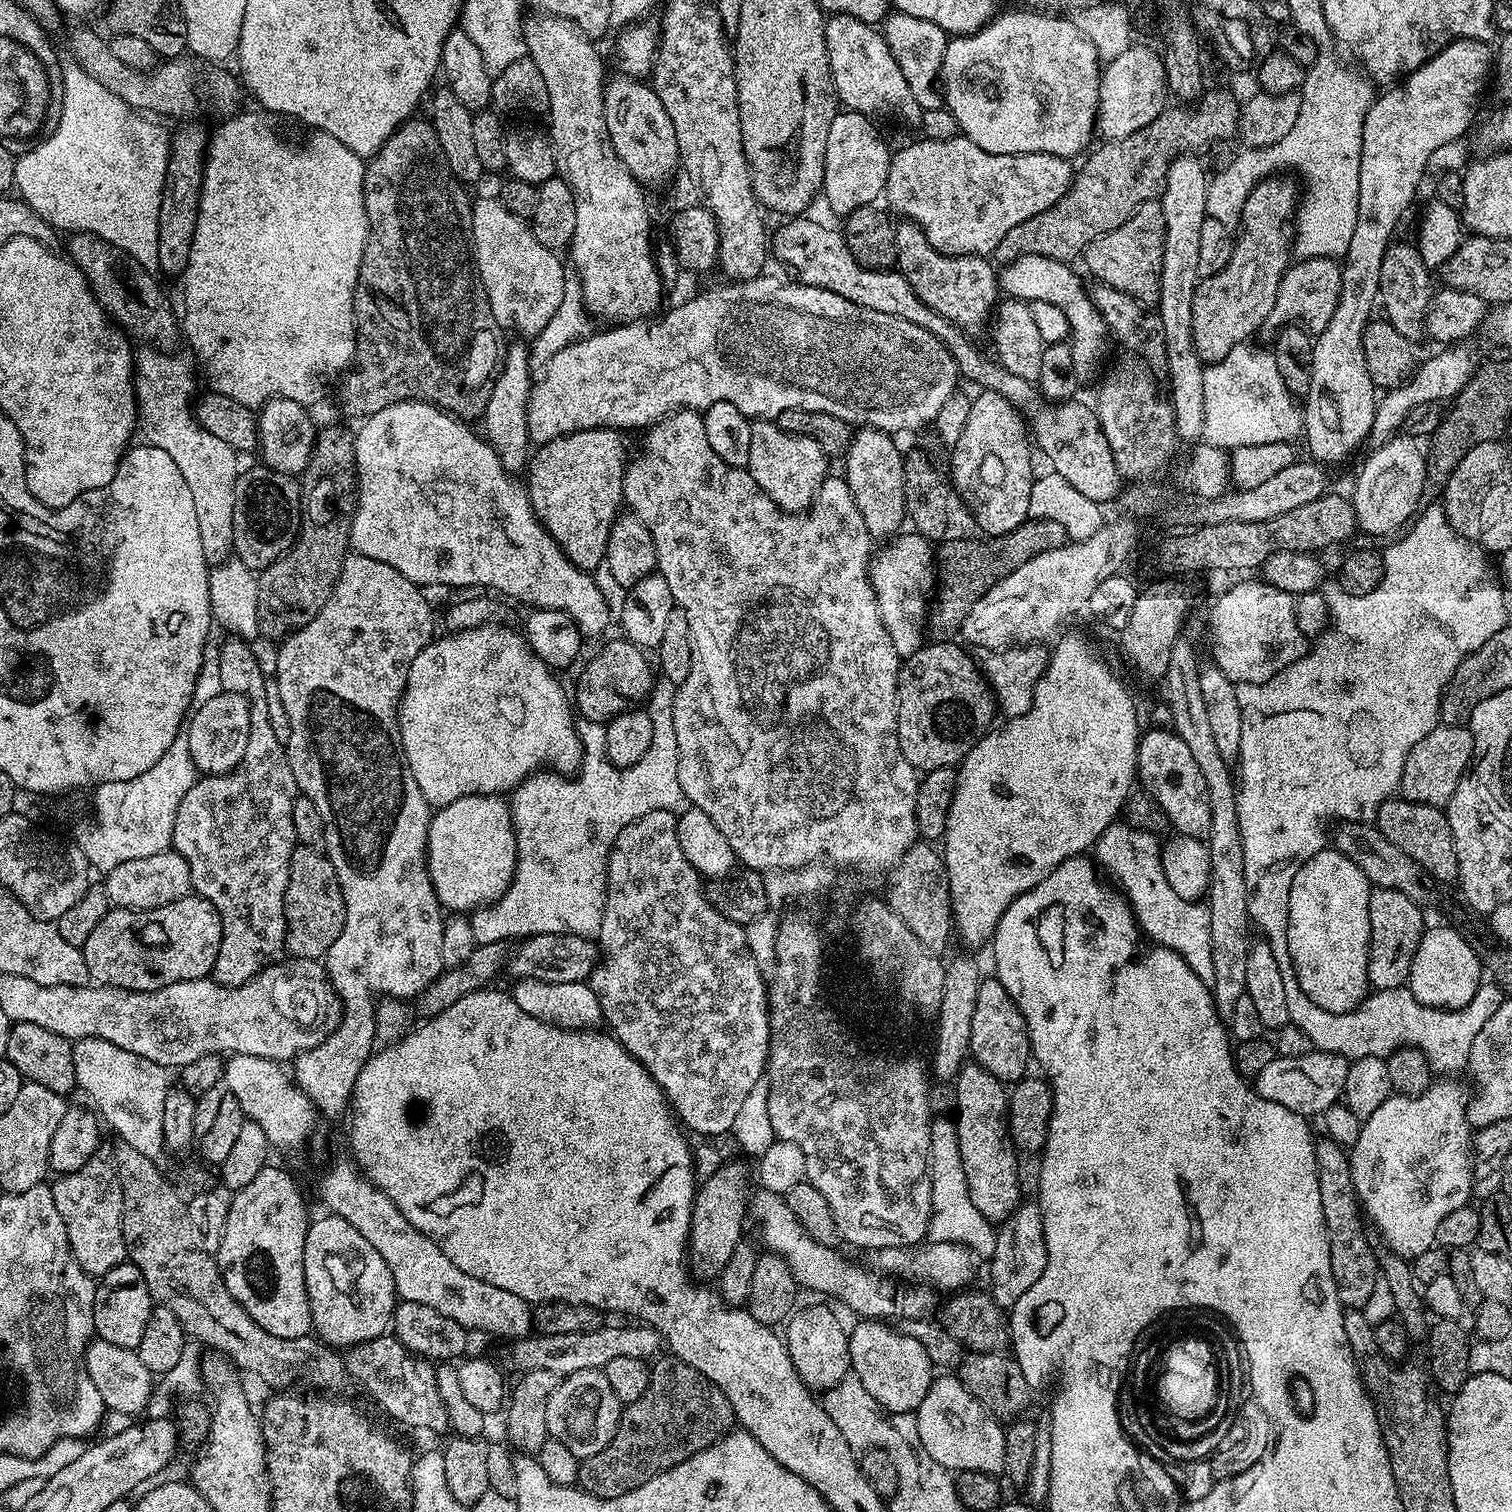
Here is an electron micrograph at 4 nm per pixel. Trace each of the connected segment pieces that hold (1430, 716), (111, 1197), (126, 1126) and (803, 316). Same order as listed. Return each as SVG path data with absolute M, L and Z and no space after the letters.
M1425 507L1423 511L1411 521L1410 527L1399 539L1400 538L1401 540L1398 541L1397 544L1390 545L1386 550L1383 549L1384 573L1382 574L1382 582L1378 582L1378 586L1374 590L1370 590L1370 594L1366 594L1365 596L1351 596L1343 592L1338 586L1332 586L1332 588L1325 587L1323 589L1324 601L1328 603L1330 627L1313 643L1317 643L1313 648L1311 645L1310 654L1308 654L1308 668L1300 668L1300 700L1308 700L1308 692L1356 692L1356 708L1364 708L1364 710L1360 710L1360 714L1348 716L1348 724L1346 724L1346 720L1342 720L1342 722L1332 722L1332 720L1328 720L1328 722L1326 722L1326 720L1322 720L1324 716L1316 714L1318 710L1298 710L1298 708L1292 710L1292 708L1288 708L1288 706L1290 706L1290 698L1279 697L1278 694L1272 693L1272 690L1264 684L1239 685L1238 691L1240 694L1240 705L1242 706L1242 746L1240 747L1240 755L1238 757L1238 769L1240 768L1240 776L1238 772L1237 803L1238 830L1244 838L1250 838L1250 836L1252 836L1252 842L1250 838L1251 923L1254 925L1255 931L1257 928L1257 930L1264 935L1261 937L1266 938L1270 950L1274 952L1274 958L1278 960L1278 970L1282 970L1282 982L1286 986L1288 1019L1295 1028L1300 1029L1301 1034L1306 1038L1310 1038L1313 1049L1317 1052L1338 1054L1344 1057L1345 1060L1351 1062L1358 1058L1366 1058L1367 1056L1382 1056L1387 1058L1391 1056L1392 1053L1398 1051L1399 1048L1416 1048L1425 1055L1433 1073L1456 1074L1452 1072L1463 1073L1465 1069L1467 1069L1468 1059L1470 1058L1470 1046L1474 1046L1474 1038L1478 1038L1478 1030L1482 1030L1482 1026L1486 1026L1486 1021L1494 1015L1494 1010L1498 1010L1498 1006L1506 998L1499 984L1495 982L1489 982L1489 984L1488 982L1481 983L1477 993L1474 994L1473 1000L1462 1009L1445 1011L1442 1008L1431 1008L1428 1005L1420 1005L1418 1000L1414 998L1414 994L1405 986L1403 988L1395 988L1394 990L1373 991L1371 995L1365 999L1364 1003L1359 1004L1354 1010L1343 1012L1342 1014L1334 1014L1333 1012L1322 1010L1322 1006L1314 1006L1314 1002L1310 1002L1310 998L1306 998L1302 986L1298 986L1296 971L1294 970L1292 959L1288 953L1290 886L1294 882L1294 874L1298 874L1298 870L1302 870L1302 866L1306 861L1314 858L1314 854L1324 851L1326 847L1326 841L1324 841L1324 823L1326 823L1327 820L1336 820L1335 822L1371 821L1373 817L1375 817L1377 808L1382 806L1382 802L1393 799L1393 797L1399 793L1402 770L1406 766L1406 758L1410 754L1410 750L1414 746L1418 746L1418 742L1422 742L1422 738L1426 738L1426 734L1430 734L1430 730L1438 727L1438 721L1440 719L1440 696L1444 692L1444 687L1452 681L1452 676L1456 673L1456 667L1463 662L1465 656L1470 655L1474 650L1478 650L1478 646L1485 644L1490 637L1498 634L1498 630L1502 630L1509 623L1508 600L1504 597L1503 590L1500 589L1501 581L1498 579L1497 569L1495 572L1495 570L1492 569L1491 562L1488 561L1491 560L1489 553L1485 552L1479 544L1473 544L1472 541L1466 539L1465 536L1457 534L1455 530L1452 529L1452 523L1448 520L1448 513L1444 511L1443 507Z
M97 1154L92 1156L82 1167L73 1172L65 1172L55 1177L50 1187L54 1194L54 1206L58 1206L58 1214L62 1214L62 1222L66 1222L66 1238L70 1242L70 1250L89 1276L99 1278L104 1276L114 1266L125 1263L128 1255L126 1238L122 1230L122 1186L118 1182L118 1174L111 1159L107 1155Z
M86 1038L73 1043L74 1074L79 1091L92 1099L91 1107L113 1128L119 1139L130 1142L134 1150L159 1161L166 1152L163 1138L163 1102L170 1087L169 1069L138 1058L114 1042L102 1038Z
M761 274L756 277L755 280L741 280L739 282L724 282L721 288L708 288L705 292L700 292L697 296L689 298L685 304L680 304L677 308L672 308L668 312L668 316L661 315L661 320L653 319L652 325L648 325L647 319L633 320L631 322L620 322L612 328L609 332L597 331L595 334L584 337L583 340L574 342L570 346L566 346L566 350L558 350L558 354L554 354L554 358L550 358L547 364L543 365L541 374L539 373L538 379L532 385L532 393L530 394L530 402L528 403L528 434L529 437L537 445L550 442L554 438L559 436L565 436L566 434L574 434L578 430L594 430L595 428L615 428L617 430L625 430L624 428L640 428L644 430L649 427L653 422L663 420L665 416L670 415L672 412L681 408L691 408L693 410L703 410L714 406L714 402L732 402L734 406L738 406L738 410L742 410L742 414L751 418L753 421L757 420L771 420L775 421L786 410L798 410L799 408L803 412L821 412L822 414L834 414L834 418L842 418L846 423L853 426L863 426L866 428L877 428L883 432L889 434L897 434L896 432L908 432L911 428L920 428L923 424L931 425L936 419L938 410L942 407L942 402L946 402L946 398L950 398L950 394L954 394L958 391L958 385L961 383L962 377L956 360L952 357L952 353L948 351L948 348L938 339L934 334L930 334L930 330L922 330L922 326L914 326L914 322L906 322L906 318L898 318L894 314L878 314L878 310L866 310L862 306L858 306L854 302L850 302L846 298L842 298L838 294L834 294L830 290L825 288L815 288L814 286L806 286L805 284L797 284L795 282L789 282L787 279L779 280L776 276L768 276L769 274Z

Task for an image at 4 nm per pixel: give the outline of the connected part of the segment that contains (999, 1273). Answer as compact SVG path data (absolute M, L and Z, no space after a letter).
M1021 1203L999 1225L990 1263L987 1291L998 1307L1011 1310L1014 1302L1018 1302L1018 1298L1022 1298L1022 1294L1026 1294L1026 1290L1030 1290L1030 1286L1034 1286L1034 1282L1042 1278L1042 1270L1046 1270L1046 1238L1040 1210L1035 1203Z

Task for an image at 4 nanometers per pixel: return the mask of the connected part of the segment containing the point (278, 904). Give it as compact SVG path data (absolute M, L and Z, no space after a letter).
M228 638L219 645L221 661L218 663L221 689L248 699L250 710L250 734L246 738L246 754L228 772L221 776L205 775L186 791L178 806L172 831L172 848L190 866L192 892L209 900L218 910L222 922L222 942L218 946L218 958L210 973L219 984L236 988L247 980L253 980L263 968L279 964L286 956L286 918L284 895L290 878L290 858L298 847L294 834L294 802L298 795L294 770L290 770L285 741L276 733L272 716L268 713L268 688L264 685L264 672L252 653L253 645L239 638Z

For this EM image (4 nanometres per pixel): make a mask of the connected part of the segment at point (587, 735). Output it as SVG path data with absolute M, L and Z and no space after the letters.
M653 691L650 711L654 722L654 742L639 764L623 772L608 759L604 737L605 725L581 719L578 724L580 740L584 743L584 761L575 775L551 770L533 772L510 796L512 828L516 832L516 869L514 878L503 894L483 908L471 913L470 919L477 944L499 940L515 941L542 934L568 934L595 937L602 926L604 903L608 900L608 859L618 834L630 822L650 814L656 808L682 813L690 806L678 782L678 738L674 738L675 691Z

